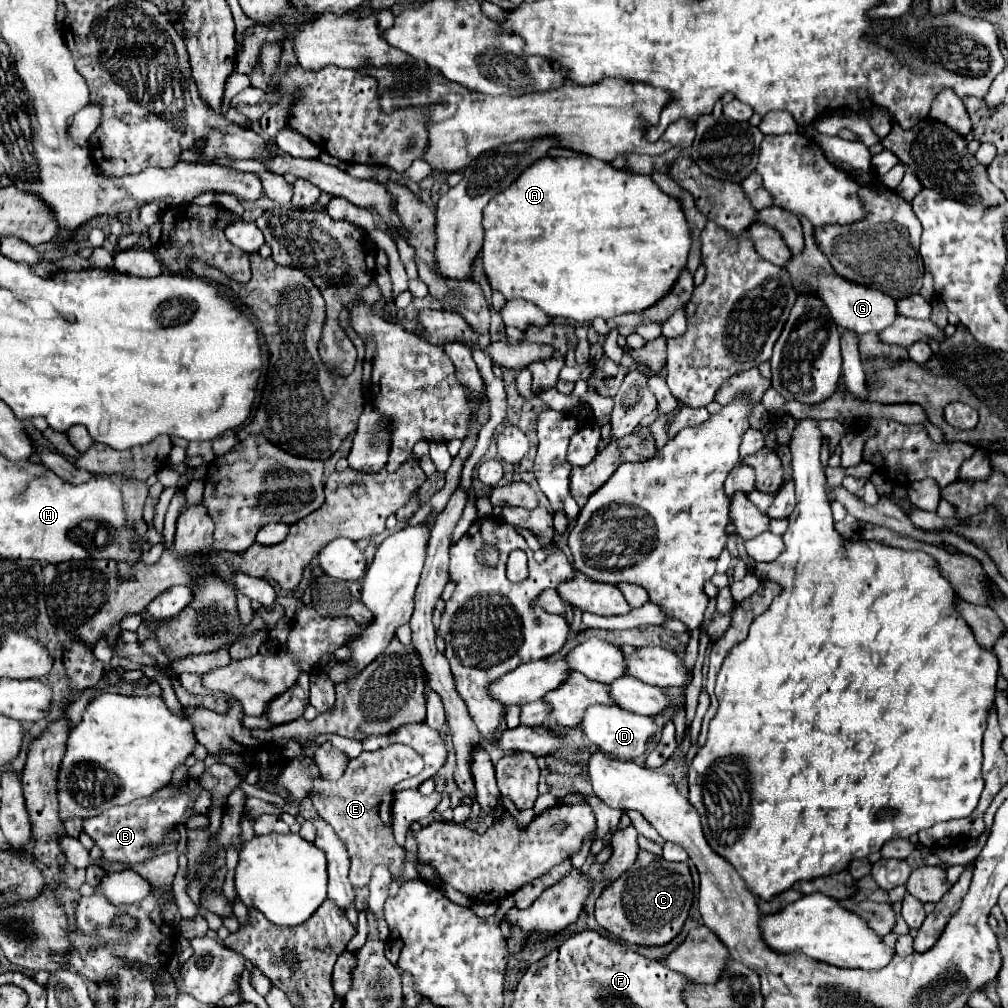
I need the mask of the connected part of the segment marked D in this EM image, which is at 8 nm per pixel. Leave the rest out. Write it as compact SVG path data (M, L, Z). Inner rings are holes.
M590 706L580 722L580 730L584 736L596 744L604 754L620 758L620 760L634 760L644 754L648 742L656 736L656 724L650 716L634 714L628 710L622 710L618 706Z

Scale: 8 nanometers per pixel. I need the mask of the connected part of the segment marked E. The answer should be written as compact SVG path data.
M392 744L376 752L362 752L344 770L338 782L328 782L322 776L310 776L310 800L318 812L344 842L350 854L350 884L364 888L370 884L372 870L378 864L390 868L392 878L402 876L404 848L396 844L392 832L392 802L394 786L424 768L422 758L404 744Z

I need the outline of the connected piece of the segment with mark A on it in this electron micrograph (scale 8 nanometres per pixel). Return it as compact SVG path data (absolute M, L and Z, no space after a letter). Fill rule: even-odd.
M544 158L534 164L534 168L526 170L512 186L508 186L504 192L494 196L488 206L484 208L484 246L480 252L484 274L488 278L488 284L492 290L498 290L504 294L506 300L522 298L532 304L536 304L542 312L546 312L552 318L560 320L574 320L574 322L592 322L596 316L602 316L604 320L616 318L626 312L640 312L644 308L650 308L656 304L674 284L680 270L686 266L688 250L690 250L690 228L686 222L686 216L682 212L682 206L676 198L664 194L650 176L632 174L626 170L616 170L608 162L602 160L582 160L582 158Z

